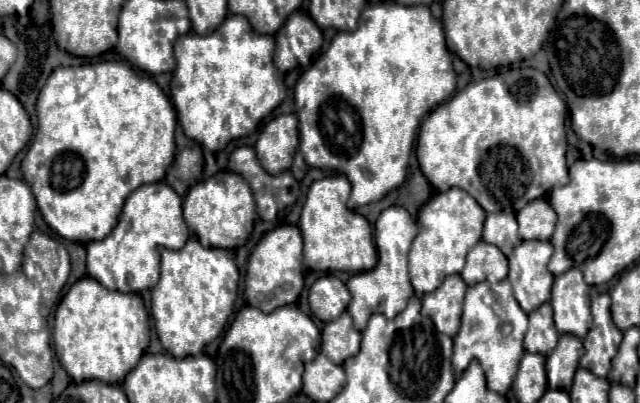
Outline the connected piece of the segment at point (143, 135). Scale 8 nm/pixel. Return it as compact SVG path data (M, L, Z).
M96 62L56 68L36 102L38 130L22 160L24 180L30 184L44 222L64 240L88 244L106 238L116 226L124 198L142 184L160 182L174 160L176 110L160 86L120 62Z

